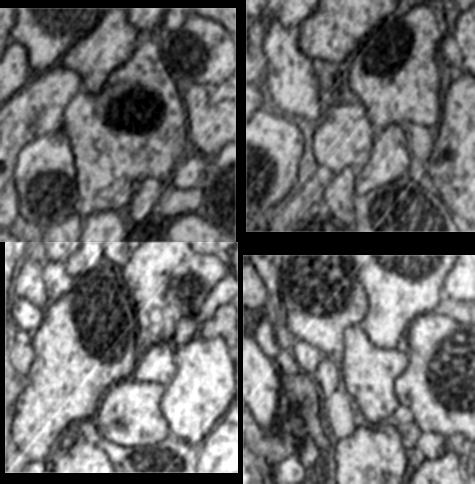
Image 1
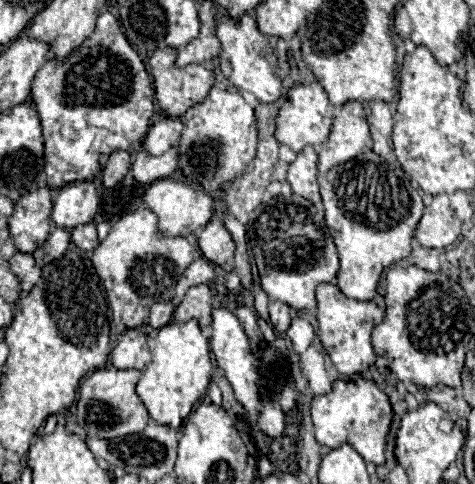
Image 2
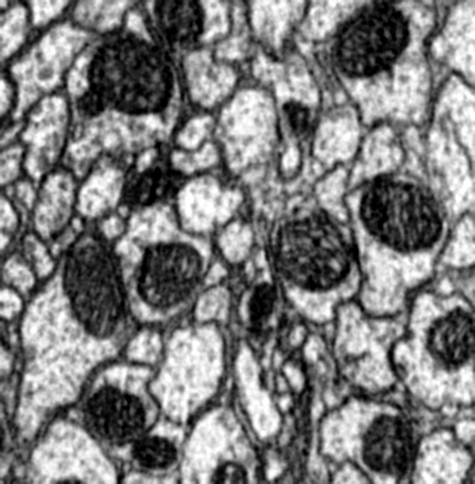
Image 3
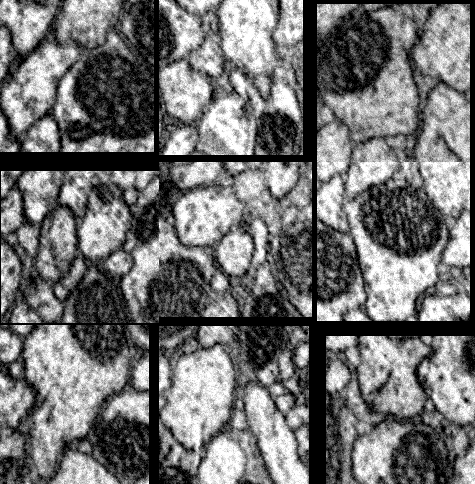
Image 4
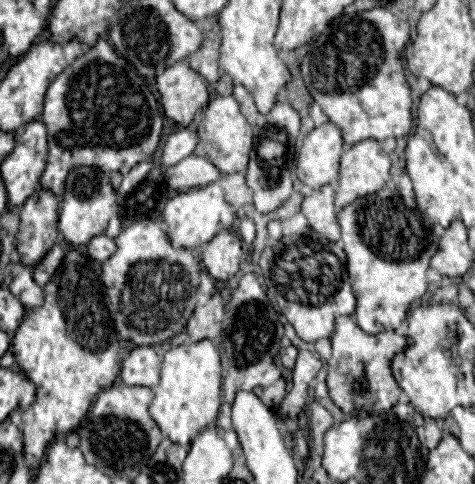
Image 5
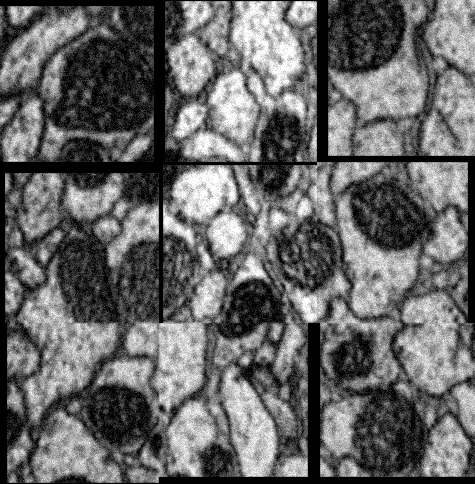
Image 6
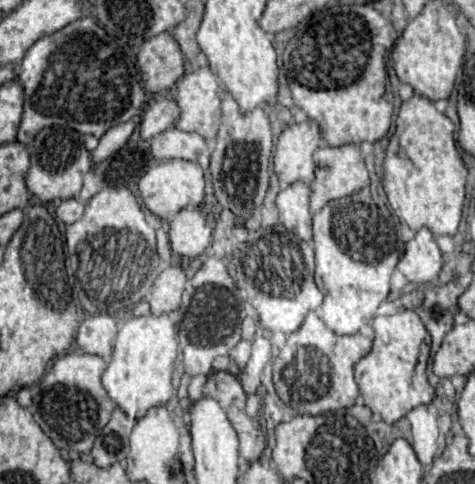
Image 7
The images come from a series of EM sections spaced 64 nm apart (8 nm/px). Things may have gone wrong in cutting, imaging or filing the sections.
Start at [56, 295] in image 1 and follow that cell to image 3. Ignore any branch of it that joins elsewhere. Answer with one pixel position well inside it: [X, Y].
[35, 250]

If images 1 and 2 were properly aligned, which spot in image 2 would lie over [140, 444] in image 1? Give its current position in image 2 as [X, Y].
[119, 434]

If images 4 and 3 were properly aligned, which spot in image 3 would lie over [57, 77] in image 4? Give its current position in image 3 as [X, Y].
[75, 51]

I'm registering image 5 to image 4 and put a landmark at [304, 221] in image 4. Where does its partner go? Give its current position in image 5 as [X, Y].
[290, 229]

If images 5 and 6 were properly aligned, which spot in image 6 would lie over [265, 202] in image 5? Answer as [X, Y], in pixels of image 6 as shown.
[268, 183]

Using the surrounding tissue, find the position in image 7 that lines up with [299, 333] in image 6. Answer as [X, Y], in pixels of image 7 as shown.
[266, 348]

